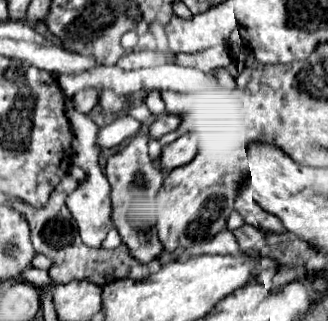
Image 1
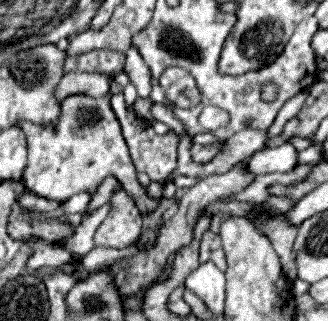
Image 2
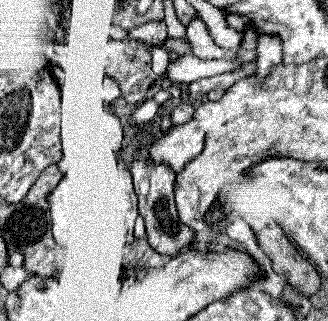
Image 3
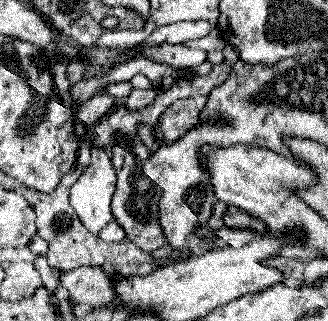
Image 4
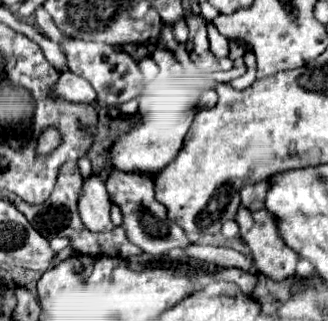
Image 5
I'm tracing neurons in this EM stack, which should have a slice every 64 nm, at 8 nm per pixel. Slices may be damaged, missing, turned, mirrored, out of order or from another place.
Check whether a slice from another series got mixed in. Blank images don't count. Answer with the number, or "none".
2

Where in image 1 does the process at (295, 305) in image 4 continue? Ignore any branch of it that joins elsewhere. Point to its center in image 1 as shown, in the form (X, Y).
(242, 316)

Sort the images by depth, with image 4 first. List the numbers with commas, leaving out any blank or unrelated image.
4, 1, 3, 5

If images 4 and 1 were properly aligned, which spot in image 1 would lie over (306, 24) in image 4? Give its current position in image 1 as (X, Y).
(326, 22)

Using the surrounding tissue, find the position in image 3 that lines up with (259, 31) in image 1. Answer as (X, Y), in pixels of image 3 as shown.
(289, 25)

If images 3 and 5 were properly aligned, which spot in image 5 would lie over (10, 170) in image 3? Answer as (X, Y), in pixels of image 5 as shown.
(26, 170)

